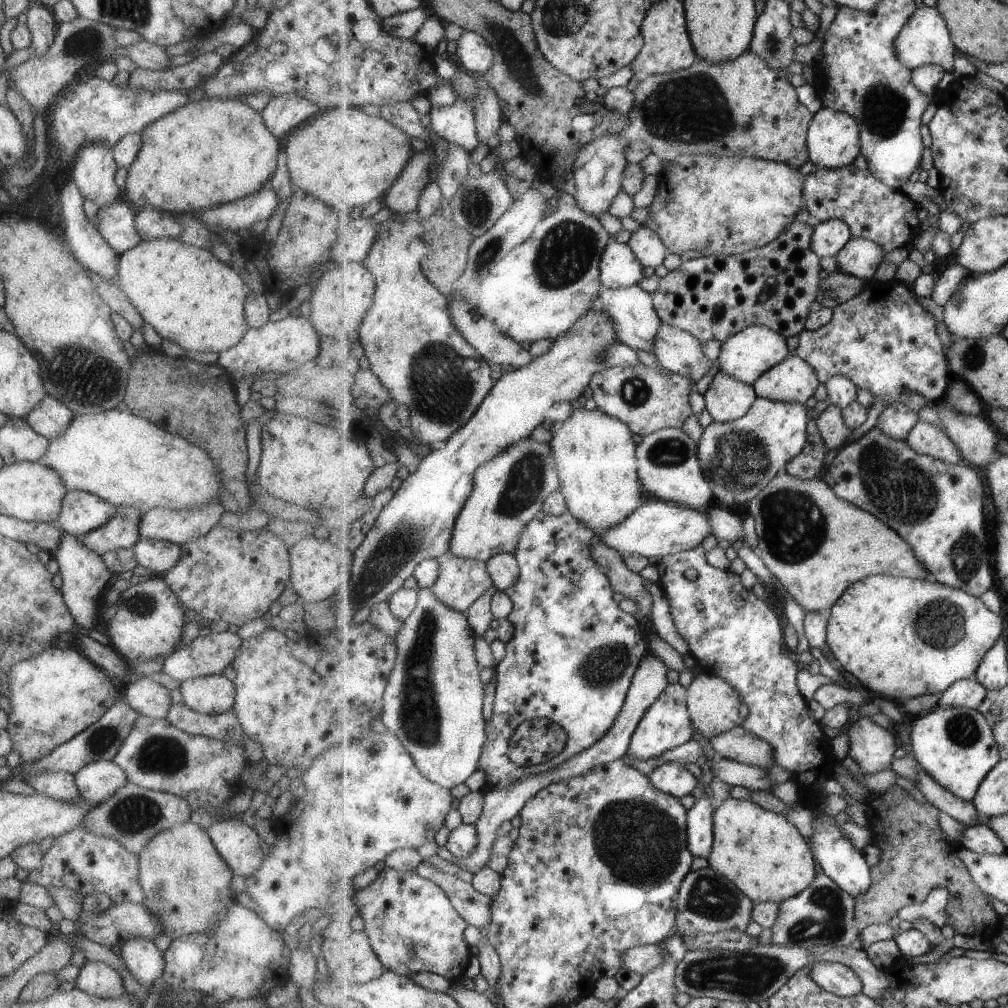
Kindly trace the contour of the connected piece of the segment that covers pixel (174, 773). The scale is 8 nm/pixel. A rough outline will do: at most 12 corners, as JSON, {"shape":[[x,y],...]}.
{"shape":[[139,715],[112,762],[126,781],[221,806],[242,746]]}

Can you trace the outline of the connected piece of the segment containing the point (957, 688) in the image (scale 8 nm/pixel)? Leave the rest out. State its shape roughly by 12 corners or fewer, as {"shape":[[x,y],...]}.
{"shape":[[975,676],[942,694],[940,705],[979,709],[988,692]]}

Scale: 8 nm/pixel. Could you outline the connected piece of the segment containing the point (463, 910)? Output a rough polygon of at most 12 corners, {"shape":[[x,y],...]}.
{"shape":[[427,860],[421,876],[447,892],[455,910],[479,932],[491,926],[493,897]]}

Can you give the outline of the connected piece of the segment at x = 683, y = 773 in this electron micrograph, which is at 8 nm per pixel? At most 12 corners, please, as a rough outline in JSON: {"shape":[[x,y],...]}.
{"shape":[[678,763],[657,766],[649,776],[656,788],[679,799],[700,786]]}

